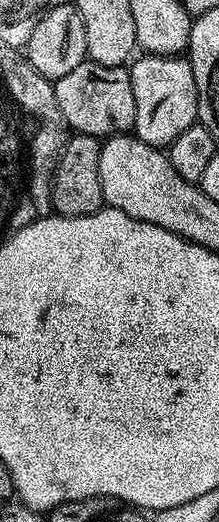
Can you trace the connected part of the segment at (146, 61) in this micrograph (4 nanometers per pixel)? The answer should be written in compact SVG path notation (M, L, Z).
M140 54L131 61L130 71L134 86L134 134L152 148L167 149L178 134L190 130L190 126L198 120L198 94L192 64L180 54Z

